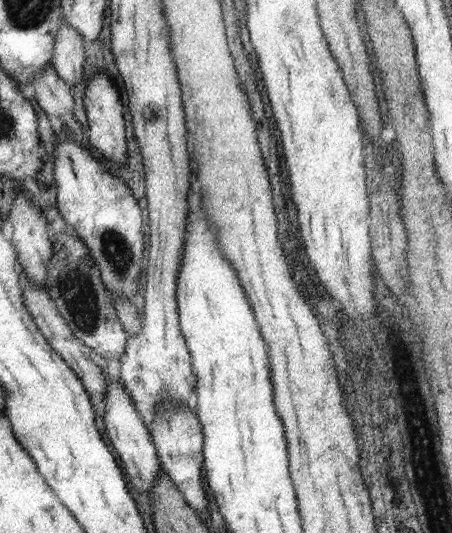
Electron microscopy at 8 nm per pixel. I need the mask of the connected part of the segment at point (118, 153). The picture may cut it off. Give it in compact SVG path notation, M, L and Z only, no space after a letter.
M104 73L94 74L88 82L84 97L84 107L88 117L88 133L90 145L96 148L102 155L116 163L124 166L126 164L127 140L125 133L125 123L123 115L123 105L118 93L118 88L113 84L109 75Z

